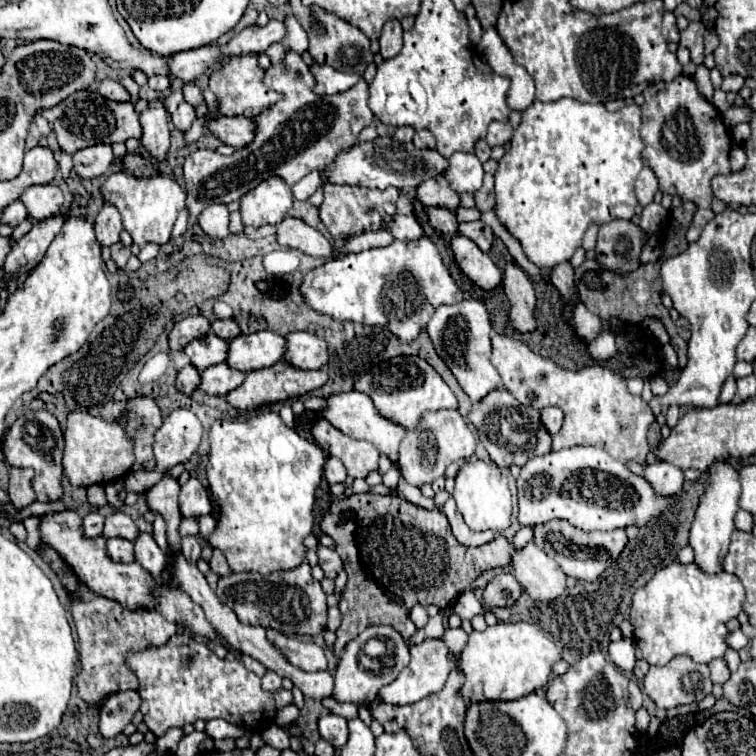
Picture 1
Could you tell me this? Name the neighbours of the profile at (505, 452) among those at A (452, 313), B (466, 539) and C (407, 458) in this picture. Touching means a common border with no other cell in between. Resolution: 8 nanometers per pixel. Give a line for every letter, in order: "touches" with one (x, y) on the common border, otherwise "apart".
A: touches (487, 395)
B: apart
C: touches (473, 428)

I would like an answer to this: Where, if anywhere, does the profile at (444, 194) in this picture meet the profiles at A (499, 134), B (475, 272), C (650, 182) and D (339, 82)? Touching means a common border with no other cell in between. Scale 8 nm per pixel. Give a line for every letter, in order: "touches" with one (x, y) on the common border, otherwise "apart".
A: apart
B: apart
C: apart
D: apart

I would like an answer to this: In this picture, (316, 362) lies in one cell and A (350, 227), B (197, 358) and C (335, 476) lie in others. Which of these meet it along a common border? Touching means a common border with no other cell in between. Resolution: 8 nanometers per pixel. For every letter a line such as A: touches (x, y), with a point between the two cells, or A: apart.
A: apart
B: apart
C: apart

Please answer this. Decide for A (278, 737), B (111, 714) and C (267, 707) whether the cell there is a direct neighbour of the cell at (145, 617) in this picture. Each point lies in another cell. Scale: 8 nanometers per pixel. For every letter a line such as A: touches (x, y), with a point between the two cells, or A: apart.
A: apart
B: touches (122, 690)
C: touches (142, 650)

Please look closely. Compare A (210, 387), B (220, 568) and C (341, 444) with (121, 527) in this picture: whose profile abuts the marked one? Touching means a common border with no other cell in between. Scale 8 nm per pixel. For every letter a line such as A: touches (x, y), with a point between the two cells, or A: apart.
A: apart
B: apart
C: apart

